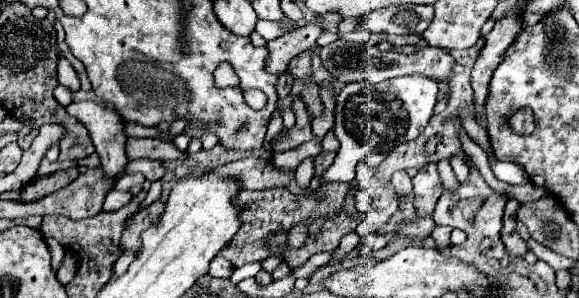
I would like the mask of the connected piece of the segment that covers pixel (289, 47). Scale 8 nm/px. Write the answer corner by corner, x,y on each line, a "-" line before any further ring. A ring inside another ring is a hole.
310,21
304,27
298,27
296,31
270,41
266,45
266,71
272,75
280,75
282,71
286,71
286,63
290,63
292,55
298,55
298,51
304,51
306,47
314,47
320,33
320,25
316,21

